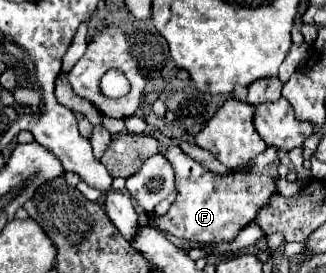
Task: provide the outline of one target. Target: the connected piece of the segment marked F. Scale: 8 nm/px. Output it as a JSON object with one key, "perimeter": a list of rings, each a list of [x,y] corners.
{"perimeter":[[[170,146],[166,158],[174,166],[176,172],[176,190],[178,196],[172,202],[170,210],[164,216],[154,218],[154,224],[168,234],[190,240],[190,242],[230,242],[236,234],[256,218],[256,210],[268,202],[268,194],[276,190],[274,178],[278,176],[276,148],[266,148],[258,158],[254,158],[254,168],[248,172],[230,172],[230,174],[214,174],[186,156],[178,146]]]}

